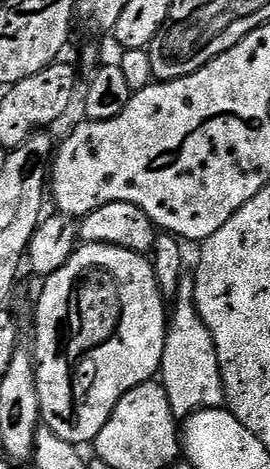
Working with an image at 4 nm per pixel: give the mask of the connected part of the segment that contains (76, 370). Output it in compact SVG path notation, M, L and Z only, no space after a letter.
M108 244L79 245L73 256L68 260L68 264L64 264L64 268L60 268L60 272L44 279L41 285L42 295L39 296L38 307L34 310L34 346L32 345L32 353L38 372L41 421L64 441L73 444L81 444L80 442L90 444L98 437L100 428L104 428L104 424L112 416L119 400L132 388L151 381L161 371L164 344L166 343L166 327L168 325L168 302L167 299L162 297L162 290L159 288L154 275L153 261L147 255L137 254L131 250L116 248Z

